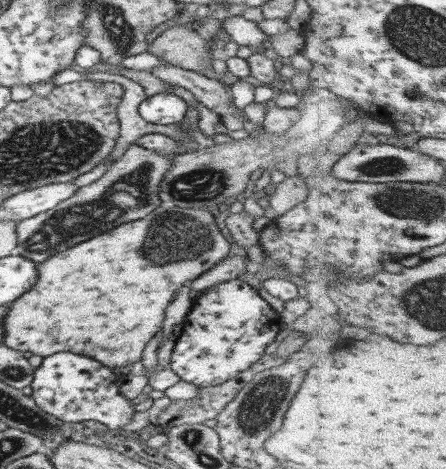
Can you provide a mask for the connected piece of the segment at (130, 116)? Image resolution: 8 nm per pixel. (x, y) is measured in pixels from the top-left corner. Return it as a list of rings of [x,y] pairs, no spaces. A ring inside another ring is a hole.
[[[94,72],[84,74],[87,80],[99,83],[119,83],[123,87],[123,98],[116,107],[116,117],[120,122],[120,140],[116,142],[114,150],[106,157],[109,160],[116,160],[121,157],[125,150],[146,133],[161,133],[169,136],[171,139],[180,142],[183,141],[191,151],[196,151],[201,146],[192,138],[187,137],[177,129],[176,123],[171,125],[159,125],[159,123],[149,123],[140,116],[140,103],[147,99],[143,87],[137,85],[135,81],[121,74],[113,72]]]

